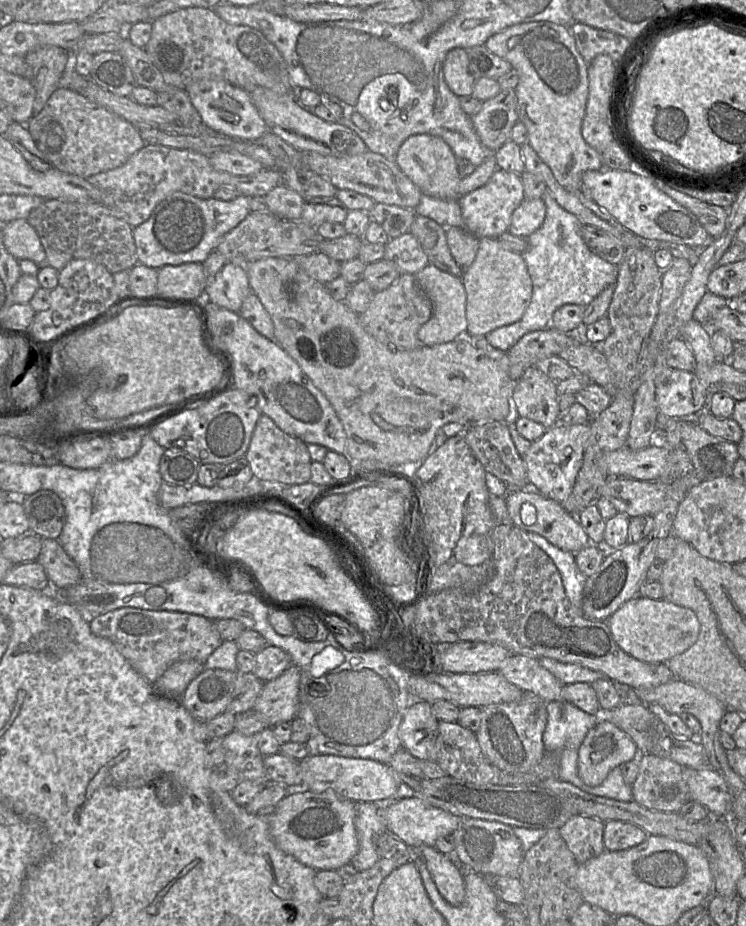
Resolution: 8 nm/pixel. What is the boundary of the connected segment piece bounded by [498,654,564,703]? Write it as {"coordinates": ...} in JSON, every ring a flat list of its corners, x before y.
{"coordinates":[[511,654,498,672,523,692,531,692,547,703,563,701,562,687,564,685,542,667,538,659]]}

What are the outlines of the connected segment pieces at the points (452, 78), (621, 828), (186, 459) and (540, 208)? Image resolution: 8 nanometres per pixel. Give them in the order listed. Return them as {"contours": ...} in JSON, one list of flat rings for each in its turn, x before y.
{"contours":[[[466,49,450,50,443,65,444,79,450,90,460,96,470,96,473,93,476,79,469,70,469,57]],[[622,821,604,822,603,844,606,851,627,850,642,843,647,833,641,828]],[[165,449,159,465,163,482,171,485,192,485,196,483,199,461,179,449]],[[543,198,524,199,513,211,508,232,514,236,528,237,540,228,546,216]]]}

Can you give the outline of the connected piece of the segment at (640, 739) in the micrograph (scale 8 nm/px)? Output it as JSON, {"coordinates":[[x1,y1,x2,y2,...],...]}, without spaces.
{"coordinates":[[621,704,611,710,601,710,596,715,598,720,606,720,625,732,643,754,650,754,650,728,655,717,647,705]]}

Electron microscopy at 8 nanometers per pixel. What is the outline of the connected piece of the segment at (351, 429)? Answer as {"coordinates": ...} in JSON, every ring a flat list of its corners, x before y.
{"coordinates":[[268,257,250,262,245,266,249,285,266,311,269,313,274,326,276,342,291,356,309,377,313,384,325,395,334,408,346,433,346,455,352,461,376,460,387,465,415,466,430,454,430,446,438,431,446,424,460,423,463,425,478,424,489,421,513,423,519,415,512,402,512,394,516,380,509,376,509,360,506,352,488,345,488,350,475,348,466,336,453,341,434,346,421,345,412,350,393,350,376,340,363,328,359,316,351,311,342,301,336,301,328,293,325,285,310,277,294,258]]}

